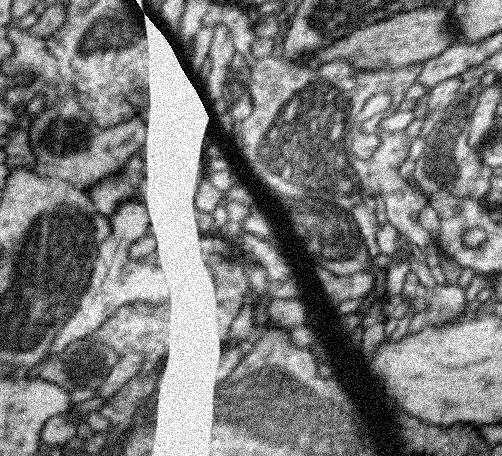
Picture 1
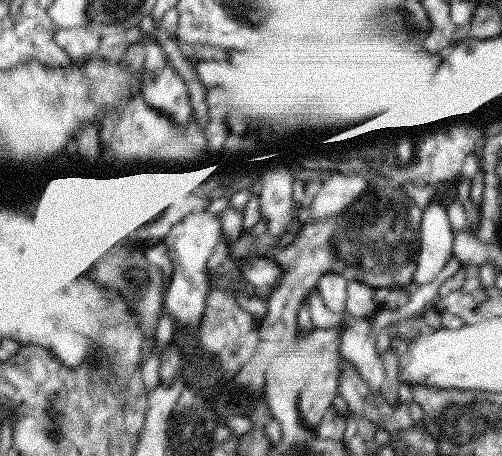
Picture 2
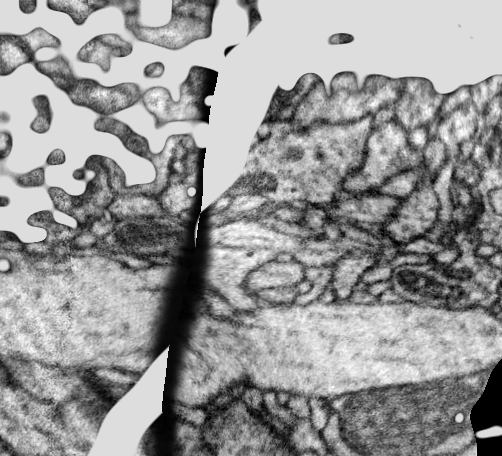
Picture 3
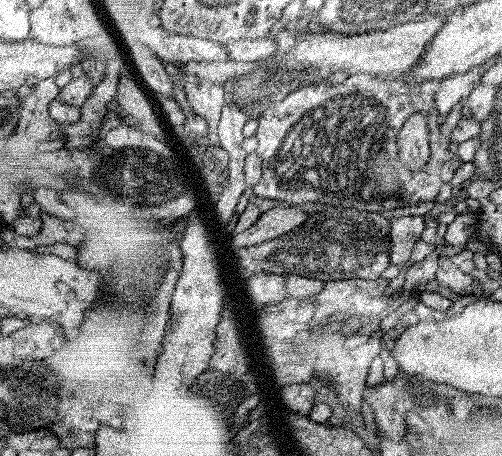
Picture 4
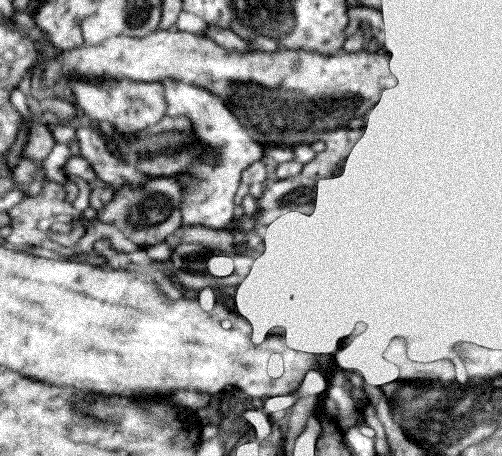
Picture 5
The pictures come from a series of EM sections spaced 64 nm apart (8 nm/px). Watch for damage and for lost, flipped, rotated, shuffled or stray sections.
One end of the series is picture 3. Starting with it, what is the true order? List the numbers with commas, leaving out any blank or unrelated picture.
3, 5, 2, 4, 1

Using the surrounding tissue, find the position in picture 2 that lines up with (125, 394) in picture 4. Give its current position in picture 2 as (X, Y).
(124, 417)

